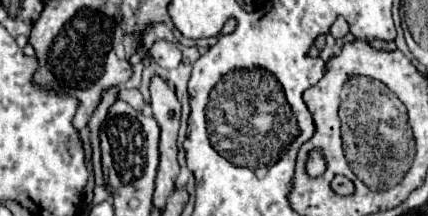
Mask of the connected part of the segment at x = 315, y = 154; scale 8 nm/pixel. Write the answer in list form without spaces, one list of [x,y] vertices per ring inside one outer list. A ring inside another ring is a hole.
[[[315,148],[315,150],[309,152],[305,170],[307,170],[309,176],[319,176],[319,174],[325,172],[325,156],[323,156],[323,152],[319,148]]]

